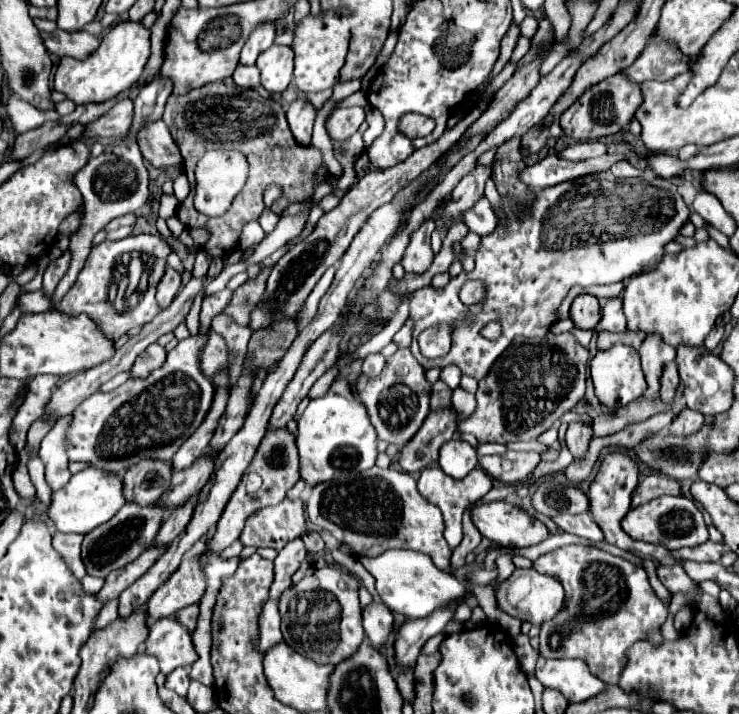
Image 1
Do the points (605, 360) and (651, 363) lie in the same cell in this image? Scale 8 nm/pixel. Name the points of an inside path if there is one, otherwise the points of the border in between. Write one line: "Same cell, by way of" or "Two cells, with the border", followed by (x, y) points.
Two cells, with the border (638, 350), (638, 353), (641, 357), (641, 366), (644, 370), (646, 381), (648, 382), (648, 390), (644, 393), (644, 396)

